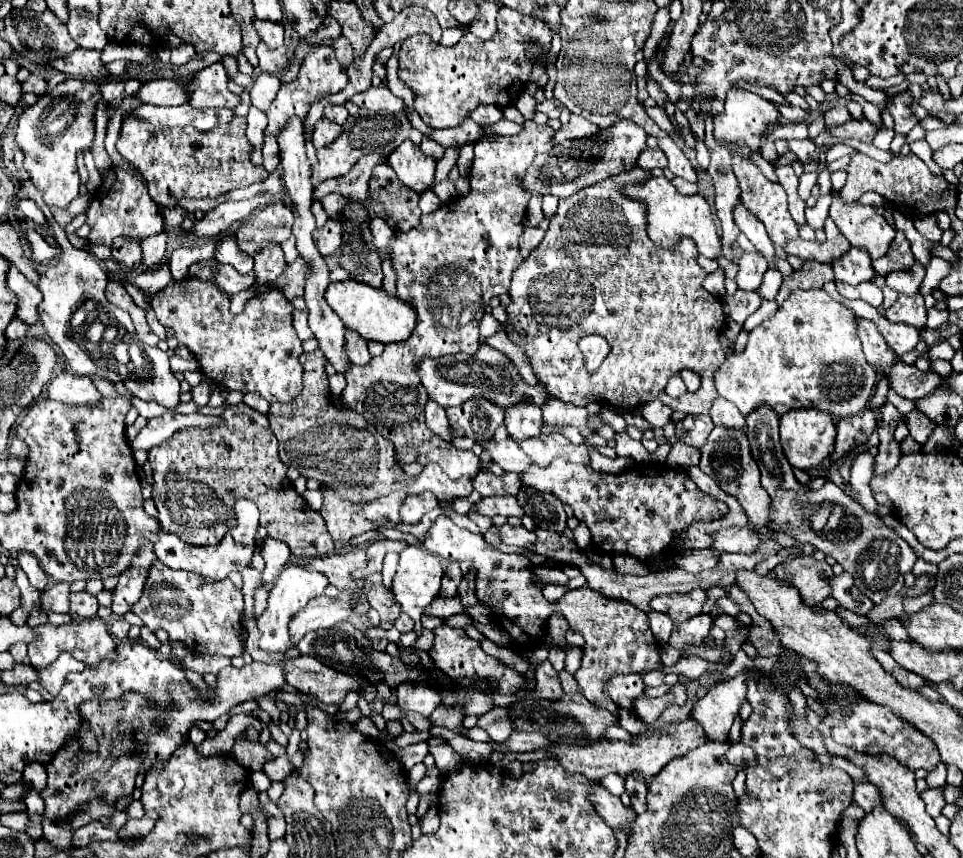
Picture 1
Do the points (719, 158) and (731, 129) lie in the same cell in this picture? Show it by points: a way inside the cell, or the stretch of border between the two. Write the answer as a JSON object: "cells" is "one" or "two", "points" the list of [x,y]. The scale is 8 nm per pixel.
{"cells":"two","points":[[713,116],[714,135],[718,139],[725,142],[742,140],[750,149],[759,152]]}

